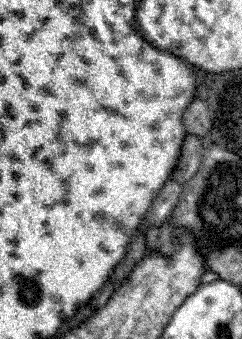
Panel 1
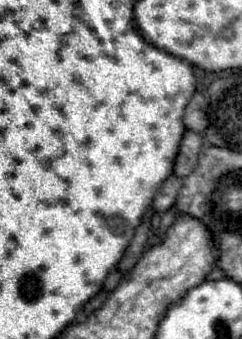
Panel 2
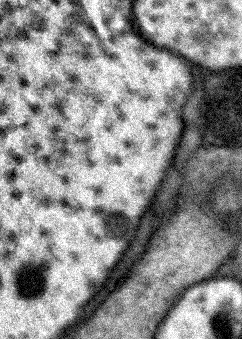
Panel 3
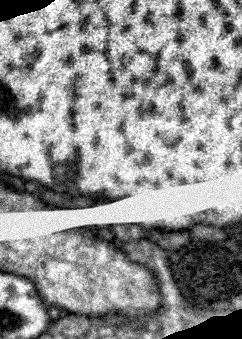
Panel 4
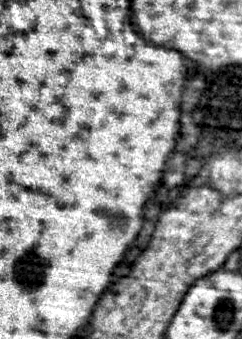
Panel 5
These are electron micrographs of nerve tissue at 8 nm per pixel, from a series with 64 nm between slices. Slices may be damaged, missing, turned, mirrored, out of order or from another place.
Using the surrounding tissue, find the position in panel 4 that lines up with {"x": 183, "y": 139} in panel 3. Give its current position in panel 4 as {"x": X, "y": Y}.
{"x": 167, "y": 235}

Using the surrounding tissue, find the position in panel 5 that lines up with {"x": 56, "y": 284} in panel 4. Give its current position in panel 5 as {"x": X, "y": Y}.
{"x": 203, "y": 259}

